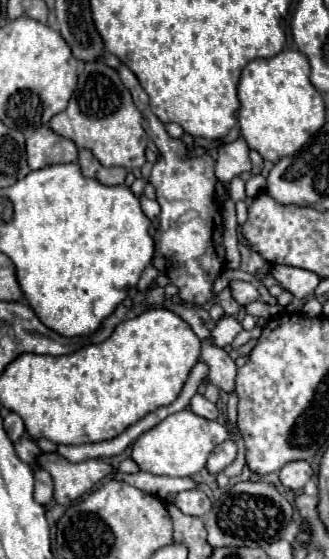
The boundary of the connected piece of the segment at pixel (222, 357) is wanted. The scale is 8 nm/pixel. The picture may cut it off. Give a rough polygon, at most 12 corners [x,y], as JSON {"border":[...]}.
{"border":[[203,340],[201,360],[209,364],[207,382],[235,392],[235,362]]}

